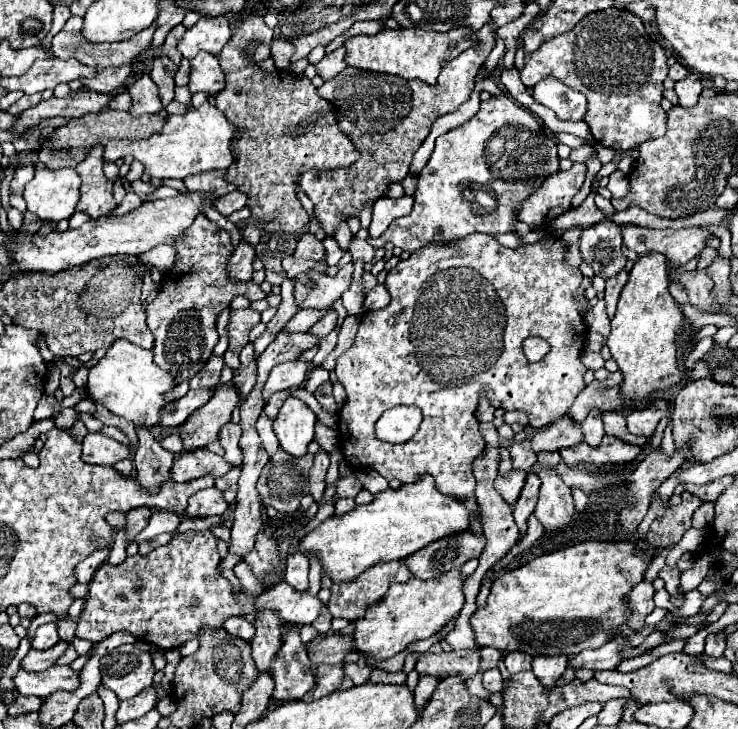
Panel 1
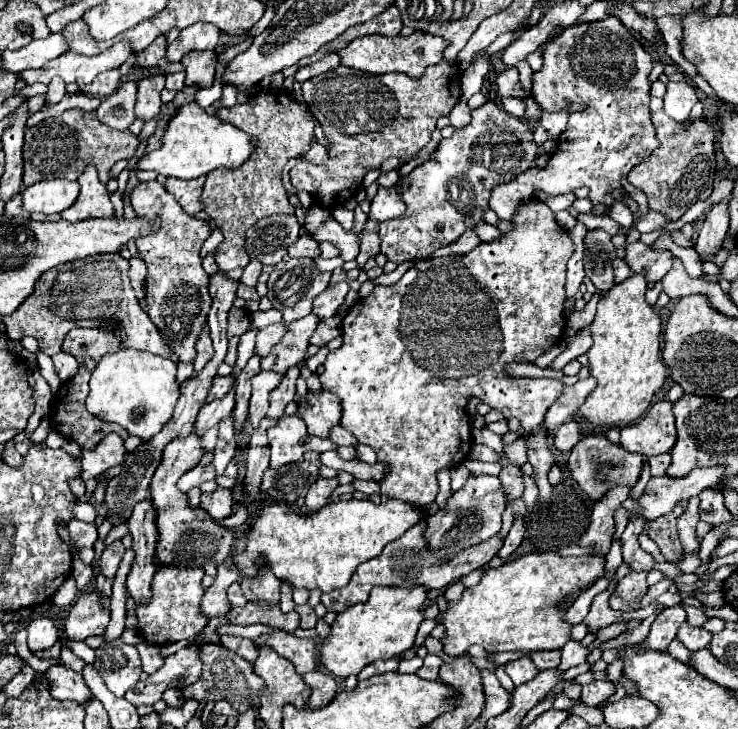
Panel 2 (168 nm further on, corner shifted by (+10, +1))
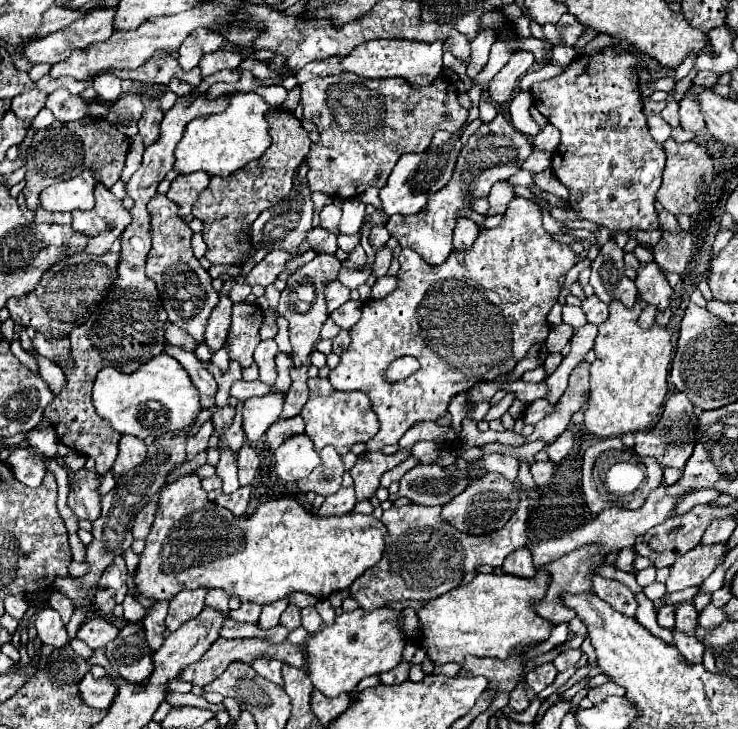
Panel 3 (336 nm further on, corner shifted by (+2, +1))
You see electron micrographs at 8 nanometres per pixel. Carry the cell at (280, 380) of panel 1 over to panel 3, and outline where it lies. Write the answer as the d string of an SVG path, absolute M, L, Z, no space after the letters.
M270 392L264 398L250 398L244 402L242 410L242 428L248 442L256 442L266 430L280 420L284 396L278 392Z

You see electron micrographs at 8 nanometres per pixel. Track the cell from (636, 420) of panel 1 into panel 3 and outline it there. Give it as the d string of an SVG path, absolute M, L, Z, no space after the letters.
M676 392L670 394L666 404L664 404L664 412L662 418L658 420L658 424L648 430L648 432L638 432L634 434L636 438L636 454L638 456L652 456L656 458L662 466L670 466L670 468L678 468L682 470L694 450L694 442L696 442L696 426L698 426L698 416L694 412L694 404L686 398L686 394Z

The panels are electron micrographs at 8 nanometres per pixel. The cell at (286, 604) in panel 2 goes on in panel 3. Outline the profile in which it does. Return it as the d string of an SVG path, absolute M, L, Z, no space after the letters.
M290 604L290 606L286 608L286 612L282 614L282 618L280 618L280 624L286 626L288 630L296 630L296 628L300 626L300 610Z

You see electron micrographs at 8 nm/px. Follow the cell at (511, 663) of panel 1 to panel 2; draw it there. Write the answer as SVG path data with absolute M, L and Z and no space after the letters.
M522 656L522 658L518 658L518 660L508 662L508 664L504 666L504 670L506 670L506 674L512 678L512 682L514 682L516 686L520 686L520 684L524 684L524 682L530 682L530 680L538 674L538 668L532 664L530 656Z

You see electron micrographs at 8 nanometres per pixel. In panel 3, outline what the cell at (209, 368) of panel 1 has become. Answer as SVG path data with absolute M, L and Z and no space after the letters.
M226 280L222 290L220 290L220 302L218 306L212 310L210 318L208 318L208 324L206 324L206 332L204 332L204 338L206 338L206 344L216 352L224 346L226 342L226 336L228 336L228 330L230 330L230 316L232 316L232 302L228 298L228 292L230 288L234 286L236 282L234 280Z

